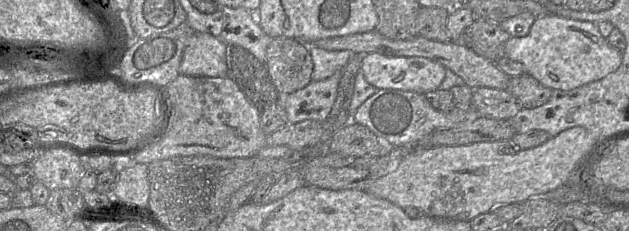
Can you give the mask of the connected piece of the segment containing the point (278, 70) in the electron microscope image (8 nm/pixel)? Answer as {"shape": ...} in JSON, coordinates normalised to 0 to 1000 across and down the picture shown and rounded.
{"shape":[[[434,165],[424,208],[424,307],[447,411],[482,385],[498,316],[490,190],[467,165]]]}

